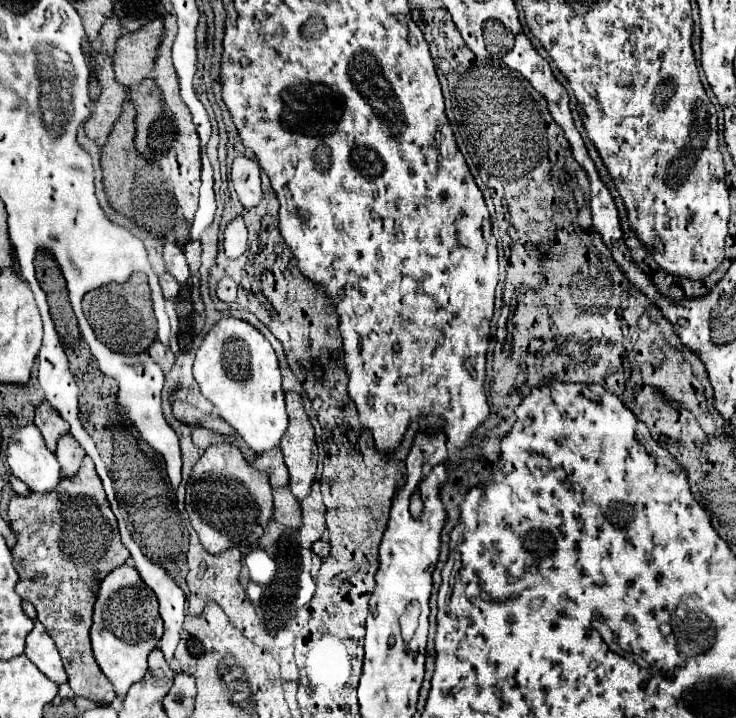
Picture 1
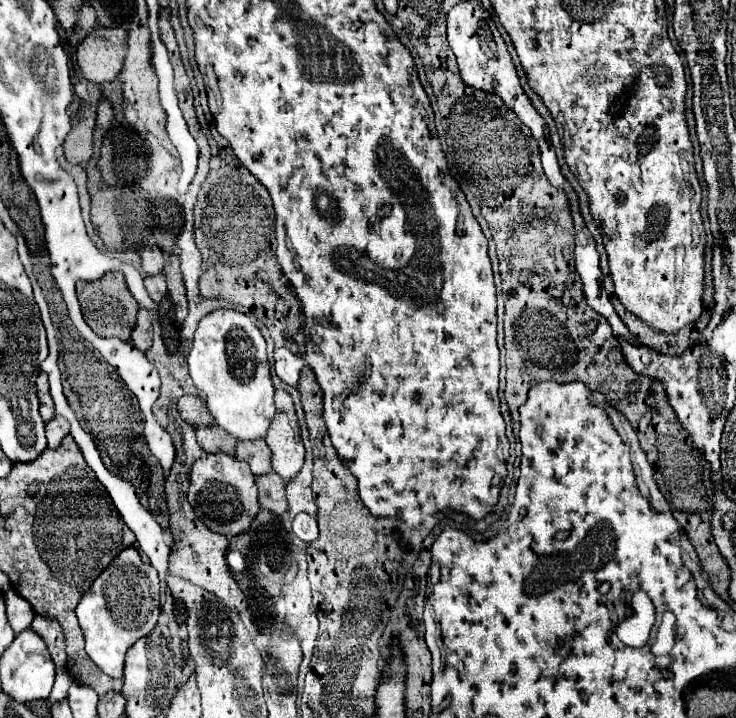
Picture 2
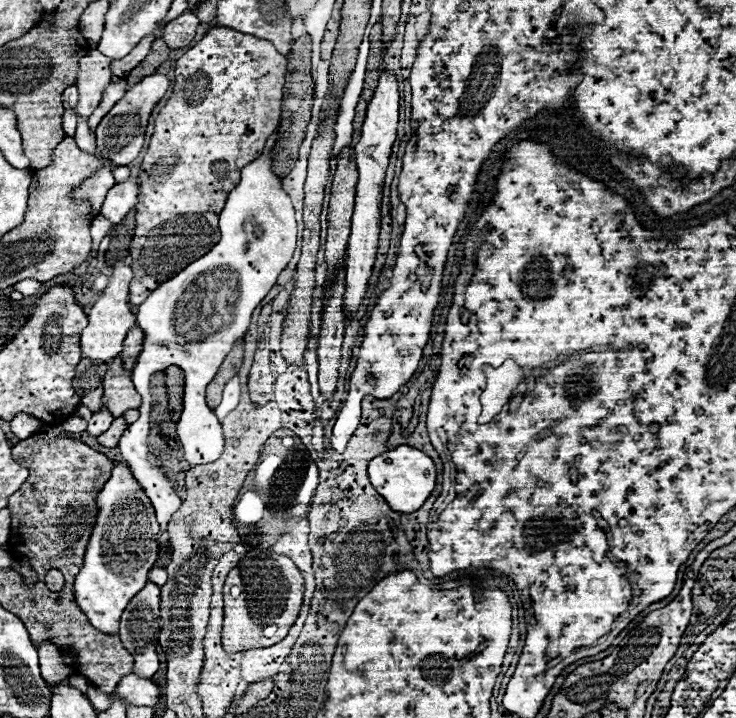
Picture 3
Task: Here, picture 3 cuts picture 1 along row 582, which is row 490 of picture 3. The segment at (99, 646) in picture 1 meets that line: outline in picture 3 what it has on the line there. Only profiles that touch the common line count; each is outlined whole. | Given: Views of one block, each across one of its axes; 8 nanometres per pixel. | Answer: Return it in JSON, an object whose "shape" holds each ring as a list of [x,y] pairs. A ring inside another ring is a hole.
{"shape":[[[114,462],[112,474],[96,498],[96,510],[98,510],[96,526],[94,526],[94,532],[86,546],[88,550],[84,554],[82,570],[76,574],[76,580],[74,580],[74,596],[76,596],[80,610],[88,616],[88,620],[94,622],[96,630],[102,630],[104,634],[118,634],[118,620],[120,620],[122,612],[126,610],[130,598],[146,586],[148,572],[158,558],[160,548],[158,548],[156,536],[160,534],[160,530],[158,530],[158,522],[154,518],[154,506],[146,498],[146,492],[142,490],[142,486],[138,486],[138,480],[134,478],[128,464]]]}

